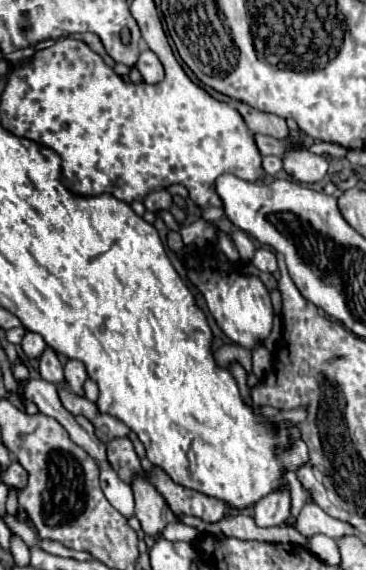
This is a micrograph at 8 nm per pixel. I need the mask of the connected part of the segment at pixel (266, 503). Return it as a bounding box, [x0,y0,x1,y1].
[254,491,290,527]

